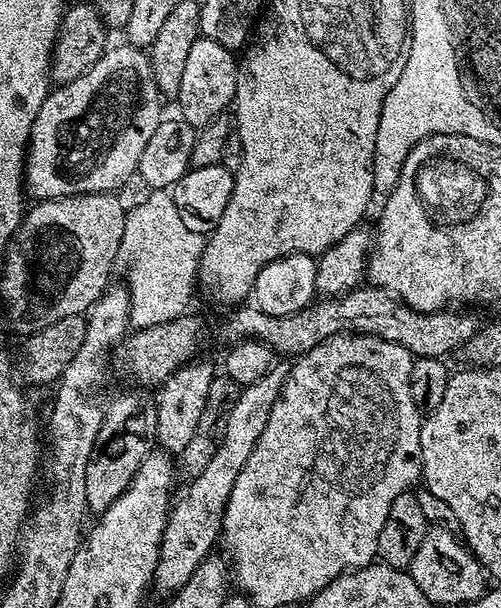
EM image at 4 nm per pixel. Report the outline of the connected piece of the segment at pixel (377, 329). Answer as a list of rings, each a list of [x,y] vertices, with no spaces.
[[[360,286],[351,292],[334,298],[319,298],[288,316],[270,316],[260,308],[254,306],[239,306],[234,309],[235,317],[227,320],[220,330],[219,336],[224,345],[240,344],[246,340],[265,342],[280,357],[303,356],[313,346],[321,346],[329,338],[344,334],[362,334],[376,336],[382,340],[392,340],[405,350],[411,352],[412,357],[418,358],[447,358],[454,353],[481,326],[481,320],[474,316],[471,310],[444,310],[441,312],[418,312],[391,295],[384,288],[374,286]]]

